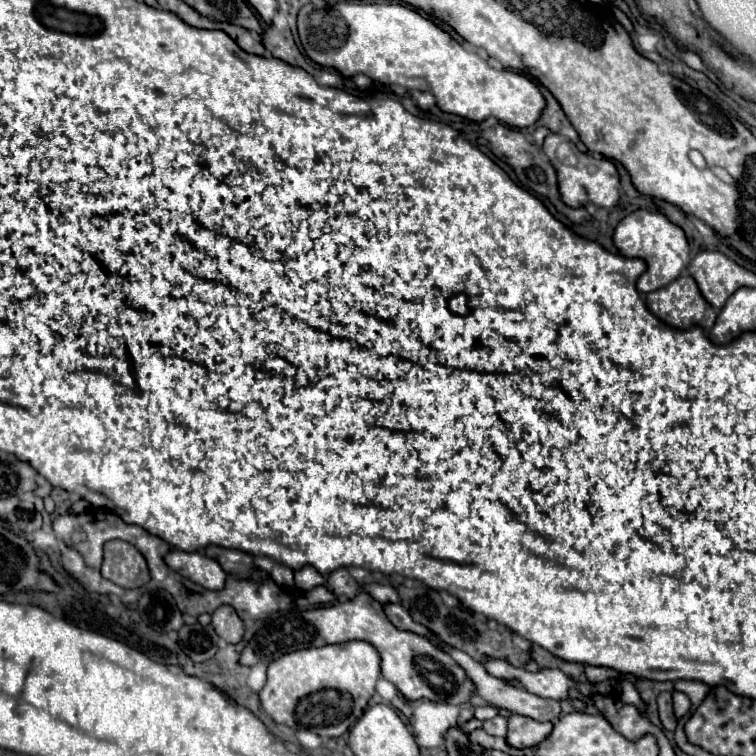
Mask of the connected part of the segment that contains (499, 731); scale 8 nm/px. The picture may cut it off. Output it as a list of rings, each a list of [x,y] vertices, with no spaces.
[[[496,716],[496,718],[492,718],[492,720],[486,720],[482,728],[484,728],[490,736],[500,736],[500,738],[504,738],[504,736],[506,736],[506,726],[508,726],[506,718]]]

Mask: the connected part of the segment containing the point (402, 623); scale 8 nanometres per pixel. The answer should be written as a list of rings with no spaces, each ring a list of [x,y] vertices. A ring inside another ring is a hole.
[[[388,604],[388,606],[384,606],[384,610],[386,610],[386,616],[390,618],[390,622],[392,622],[396,628],[406,630],[406,632],[414,632],[414,634],[420,634],[420,636],[426,636],[426,638],[432,636],[432,632],[430,632],[428,628],[424,628],[422,624],[416,624],[416,622],[410,618],[408,610],[404,610],[400,604]]]

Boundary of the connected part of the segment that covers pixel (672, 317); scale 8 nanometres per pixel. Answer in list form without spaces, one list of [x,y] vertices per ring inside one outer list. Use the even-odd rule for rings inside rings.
[[[688,274],[676,278],[664,288],[648,292],[646,304],[656,318],[680,330],[702,324],[706,312],[708,330],[714,326],[716,320],[716,308],[706,302],[706,298],[698,290],[696,280]]]

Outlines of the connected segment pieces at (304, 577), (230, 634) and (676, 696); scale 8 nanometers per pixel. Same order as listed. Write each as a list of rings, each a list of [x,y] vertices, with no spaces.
[[[304,566],[302,570],[294,572],[294,582],[296,582],[296,588],[298,590],[310,592],[314,586],[320,586],[322,584],[322,576],[316,574],[316,570],[312,566]]]
[[[220,606],[212,614],[212,628],[228,644],[238,644],[244,636],[244,624],[232,606]]]
[[[673,692],[672,701],[674,715],[677,716],[677,719],[680,719],[689,712],[691,702],[688,700],[686,694],[682,694],[682,692]]]

